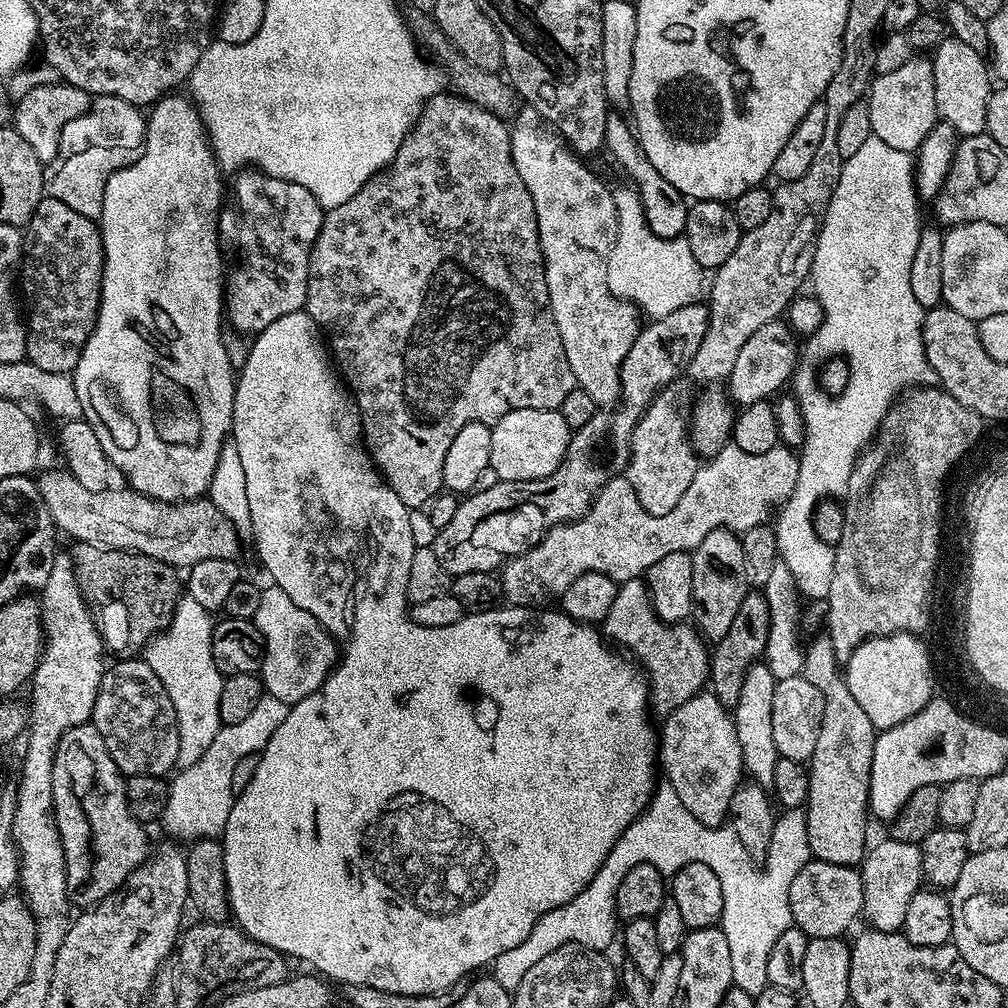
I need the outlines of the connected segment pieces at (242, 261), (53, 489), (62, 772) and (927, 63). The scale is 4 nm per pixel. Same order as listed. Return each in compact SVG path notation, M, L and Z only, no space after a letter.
M240 170L235 173L236 181L230 184L232 205L221 207L218 235L225 245L236 251L236 269L231 269L226 280L226 312L244 332L261 332L270 322L278 322L286 314L294 314L304 308L308 267L318 230L324 221L325 209L321 208L314 194L298 182L268 176L259 170Z
M57 466L49 472L42 472L38 476L42 502L50 514L52 523L63 535L65 532L66 535L73 536L73 541L98 544L102 548L120 548L123 552L140 552L144 556L166 562L177 570L187 570L198 562L206 562L206 558L236 560L239 557L241 537L235 526L220 513L218 506L212 504L211 499L197 498L179 502L153 500L151 496L133 492L127 486L109 486L106 490L95 492L86 490L86 486L82 486L78 478L74 478L63 467Z
M90 722L66 730L58 742L52 811L66 858L66 886L73 905L91 906L105 900L150 855L145 825L132 816L127 802L125 777L110 758L102 734Z
M913 58L906 66L890 70L890 74L879 74L873 79L866 101L870 112L872 135L894 150L915 153L922 146L926 134L938 122L934 102L934 70L931 59Z

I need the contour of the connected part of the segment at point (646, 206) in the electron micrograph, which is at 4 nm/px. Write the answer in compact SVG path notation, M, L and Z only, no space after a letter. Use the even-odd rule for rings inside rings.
M620 114L609 115L605 124L604 148L612 151L617 162L628 171L629 178L633 180L629 181L640 195L644 217L652 233L661 236L663 240L683 237L689 201L678 190L674 190L674 186L670 186L670 182L666 182L666 178L662 178L662 174L654 170L654 166L650 166L650 158L646 158L646 150L642 150L633 125L622 117L624 116Z

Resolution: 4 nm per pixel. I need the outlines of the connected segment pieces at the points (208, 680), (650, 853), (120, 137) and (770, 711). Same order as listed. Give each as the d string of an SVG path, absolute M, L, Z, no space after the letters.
M178 606L172 615L172 621L159 636L152 637L142 653L142 659L158 674L162 686L166 686L166 694L170 694L170 702L174 702L174 714L178 718L178 758L176 768L189 768L206 754L210 742L214 742L214 734L221 728L220 699L225 682L224 673L218 670L212 653L211 631L199 632L196 620L205 619L203 608Z
M657 783L647 808L616 839L598 874L590 878L586 890L582 890L582 894L562 906L549 908L546 914L538 918L538 922L534 922L534 930L526 934L524 941L514 946L514 950L506 950L496 959L494 979L498 986L515 993L526 970L530 970L534 962L542 962L546 954L558 950L564 944L580 944L583 948L608 950L612 939L615 936L617 939L618 936L616 895L618 886L622 886L622 878L626 878L626 870L639 864L649 864L660 872L671 874L690 862L702 862L710 866L710 870L718 874L718 882L722 882L724 913L720 924L730 942L733 985L746 990L746 994L751 996L762 994L762 990L769 985L766 962L770 959L770 948L774 946L774 942L778 942L782 930L793 927L790 882L794 882L794 874L798 874L798 870L802 870L802 866L813 859L811 848L807 844L805 813L788 810L783 815L777 819L768 856L760 867L757 861L750 858L750 854L746 854L732 827L711 828L698 822L698 818L694 818L694 814L690 814L690 810L682 806L682 798L678 798L672 784Z
M117 96L95 97L86 114L66 122L60 131L59 160L56 173L47 177L47 195L66 202L78 214L99 218L108 179L143 154L145 127L145 113L137 105Z
M757 662L750 666L746 674L746 682L742 682L742 694L738 694L738 702L734 709L734 719L738 730L738 746L742 746L742 762L744 763L745 773L755 783L760 784L765 790L771 789L772 779L774 778L774 766L778 766L780 755L778 746L774 746L774 725L771 716L774 715L774 690L776 689L777 679L768 669L764 662Z

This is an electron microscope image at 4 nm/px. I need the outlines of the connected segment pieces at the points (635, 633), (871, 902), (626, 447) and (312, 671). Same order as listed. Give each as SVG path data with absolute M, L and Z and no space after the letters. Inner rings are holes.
M643 579L625 580L617 587L614 603L602 622L602 632L613 645L625 644L642 665L650 685L650 708L655 715L657 712L657 717L669 716L708 684L709 645L691 623L667 624L660 619Z
M885 838L881 844L874 843L867 849L858 871L862 878L862 890L864 891L864 911L863 919L868 919L867 927L878 932L900 932L906 922L906 910L910 906L910 898L921 891L922 881L924 880L924 871L922 870L922 854L919 844L902 842Z
M697 302L687 304L674 314L666 314L649 319L640 329L620 367L620 394L622 399L611 410L597 410L594 418L586 422L586 426L575 429L572 440L564 455L564 461L550 474L541 480L502 480L490 487L490 490L473 491L460 500L458 510L454 510L454 518L450 518L445 528L435 533L436 541L431 541L430 547L442 562L449 576L455 578L471 572L495 573L505 560L520 556L539 544L542 537L547 536L551 528L557 524L571 522L579 516L588 513L592 501L604 489L604 484L615 476L625 475L630 458L630 446L634 428L644 415L649 404L656 399L656 393L669 387L679 376L683 377L688 370L688 364L698 354L698 346L702 346L702 338L706 338L708 329L707 303Z
M268 586L260 593L254 623L264 639L262 679L265 693L289 706L314 694L338 663L338 644L302 606L294 606L281 588Z

